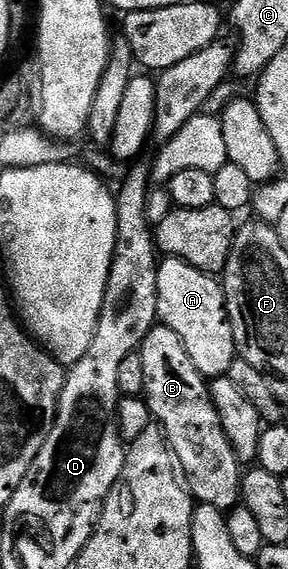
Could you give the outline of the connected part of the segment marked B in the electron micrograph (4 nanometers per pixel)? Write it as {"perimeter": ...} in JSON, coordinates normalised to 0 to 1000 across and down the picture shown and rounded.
{"perimeter":[[[542,568],[535,576],[497,596],[483,610],[490,636],[503,636],[503,701],[524,722],[535,743],[566,754],[580,766],[580,782],[608,801],[611,817],[653,865],[694,886],[753,889],[778,903],[819,891],[837,879],[837,817],[823,798],[809,798],[809,784],[767,749],[767,735],[747,719],[747,701],[733,696],[722,670],[670,643],[670,629],[656,629],[656,615],[642,615],[642,601],[601,580]]]}

